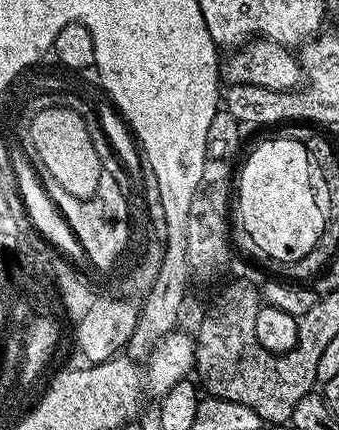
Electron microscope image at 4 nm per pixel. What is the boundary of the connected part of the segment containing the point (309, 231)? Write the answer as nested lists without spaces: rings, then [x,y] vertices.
[[[275,137],[272,141],[261,142],[260,145],[248,155],[247,162],[244,163],[243,170],[239,173],[239,217],[243,220],[243,229],[249,236],[251,236],[252,243],[255,244],[265,256],[272,257],[275,261],[290,263],[297,259],[301,259],[305,255],[309,255],[309,251],[313,251],[317,239],[321,239],[321,231],[323,230],[323,212],[319,206],[319,199],[315,196],[311,161],[307,157],[307,146],[302,140],[294,141],[291,137]]]

